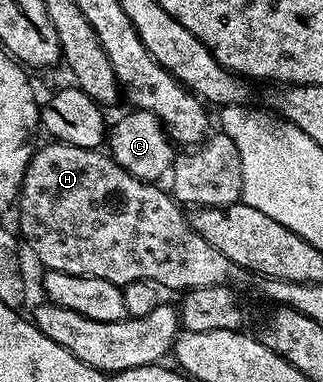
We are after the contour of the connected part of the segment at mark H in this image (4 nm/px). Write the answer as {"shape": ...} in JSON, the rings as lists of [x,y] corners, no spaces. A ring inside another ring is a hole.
{"shape":[[[47,142],[44,148],[36,147],[31,154],[31,161],[23,175],[23,186],[19,190],[19,198],[17,201],[17,212],[19,208],[19,228],[18,235],[25,243],[31,247],[31,252],[44,265],[44,269],[53,272],[64,272],[65,274],[77,274],[78,276],[92,276],[93,278],[105,278],[105,282],[113,282],[114,284],[124,286],[138,280],[150,281],[160,289],[179,288],[178,290],[190,290],[193,288],[204,288],[205,286],[217,286],[218,284],[226,284],[232,289],[247,288],[253,279],[252,273],[242,266],[230,261],[225,254],[221,254],[220,250],[214,248],[209,242],[194,231],[188,224],[188,217],[183,214],[184,209],[173,199],[172,193],[159,189],[160,185],[155,182],[146,180],[138,180],[133,174],[129,174],[129,170],[125,170],[116,160],[111,159],[106,151],[96,150],[94,148],[82,148],[81,146],[73,146],[62,142]]]}

